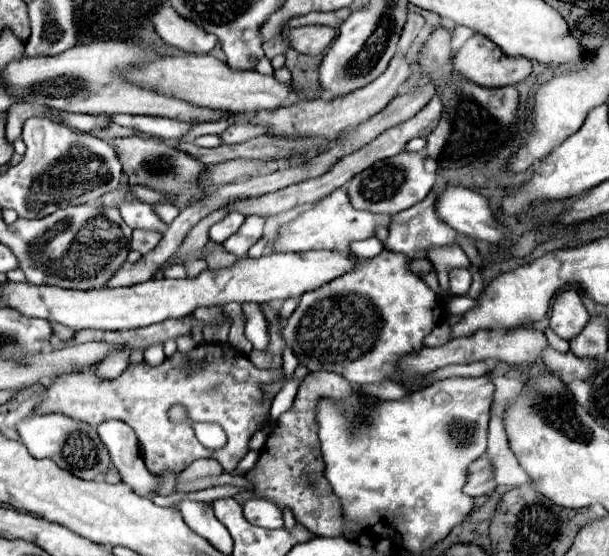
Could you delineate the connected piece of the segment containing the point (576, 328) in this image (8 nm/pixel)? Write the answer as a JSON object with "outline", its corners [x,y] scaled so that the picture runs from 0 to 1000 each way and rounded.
{"outline":[[[928,522],[911,536],[911,547],[905,554],[905,594],[918,608],[924,612],[944,608],[961,590],[964,579],[967,565],[947,522]]]}

